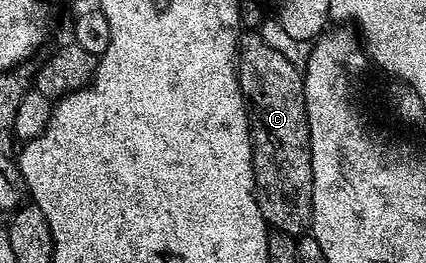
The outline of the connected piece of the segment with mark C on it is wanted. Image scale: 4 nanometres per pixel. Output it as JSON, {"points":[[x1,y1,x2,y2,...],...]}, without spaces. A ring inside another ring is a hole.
{"points":[[247,31,239,39,237,76,243,99,249,106,255,198,261,207,261,215,276,233,306,234,311,227,313,207,313,159,305,111,303,74,297,67,293,67,293,63,289,63,289,59,285,59,285,55,281,55,281,51,269,47,258,31]]}

